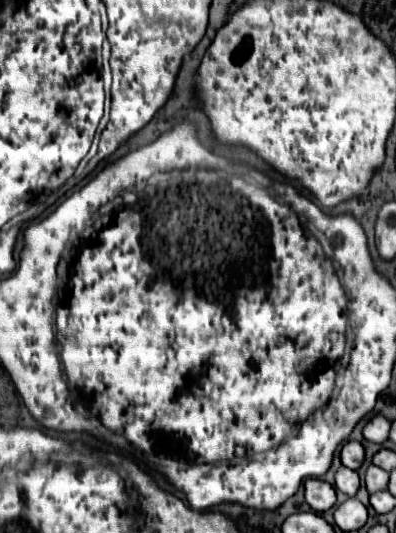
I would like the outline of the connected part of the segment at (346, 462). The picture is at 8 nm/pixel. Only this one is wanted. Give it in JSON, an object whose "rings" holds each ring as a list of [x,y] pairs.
{"rings":[[[355,440],[345,442],[345,446],[341,450],[341,462],[343,462],[343,466],[347,466],[351,470],[359,470],[361,464],[363,464],[363,460],[365,460],[365,448],[359,442],[355,442]]]}

